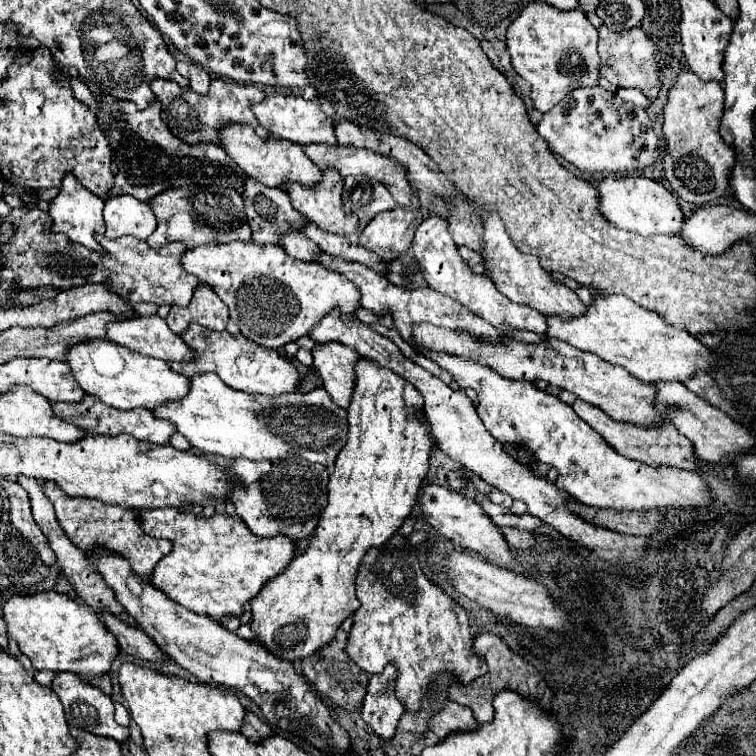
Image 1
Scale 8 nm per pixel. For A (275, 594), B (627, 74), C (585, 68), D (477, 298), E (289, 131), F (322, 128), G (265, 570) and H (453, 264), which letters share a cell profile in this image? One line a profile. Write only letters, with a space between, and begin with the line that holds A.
A
B
C
D H
E F
G

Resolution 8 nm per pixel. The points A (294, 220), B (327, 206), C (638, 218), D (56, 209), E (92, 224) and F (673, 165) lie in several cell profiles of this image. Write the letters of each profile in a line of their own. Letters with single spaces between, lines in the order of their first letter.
A
B
C
D E
F

